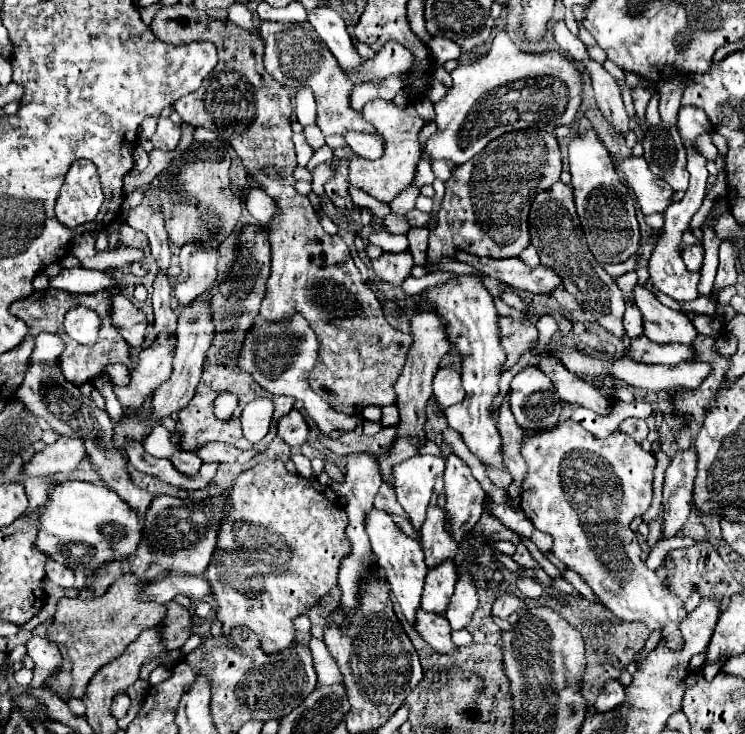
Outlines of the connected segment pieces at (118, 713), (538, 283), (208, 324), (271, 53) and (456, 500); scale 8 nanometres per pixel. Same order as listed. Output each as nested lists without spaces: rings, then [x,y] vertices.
[[[122,692],[122,694],[114,696],[114,704],[112,704],[110,714],[116,716],[116,718],[124,718],[126,712],[128,712],[128,706],[130,706],[130,698],[128,698],[126,692]]]
[[[458,252],[460,262],[468,262],[476,270],[484,272],[490,278],[498,278],[514,288],[528,290],[532,294],[552,294],[558,286],[562,286],[562,280],[558,280],[558,274],[552,268],[526,266],[520,258],[508,258],[508,260],[490,260],[490,258],[478,258],[474,254]]]
[[[202,298],[194,300],[194,304],[188,304],[186,308],[178,308],[178,330],[176,330],[176,352],[174,352],[174,360],[172,360],[172,376],[168,382],[164,382],[152,398],[152,414],[156,414],[156,418],[166,418],[172,412],[180,412],[182,408],[188,406],[188,402],[194,396],[194,390],[200,382],[200,374],[202,374],[202,364],[206,358],[206,350],[210,348],[210,342],[214,338],[214,320],[210,316],[210,304]]]
[[[262,22],[260,36],[266,42],[266,54],[264,54],[264,66],[266,72],[278,80],[282,86],[288,88],[312,88],[316,98],[316,124],[324,132],[324,136],[330,134],[342,134],[344,130],[366,130],[370,132],[372,126],[362,118],[360,112],[350,108],[350,92],[354,84],[350,78],[338,68],[338,62],[334,56],[330,56],[326,44],[318,40],[318,34],[310,28],[310,24],[304,22]]]
[[[450,454],[446,458],[444,480],[446,480],[444,510],[448,514],[450,534],[456,544],[462,544],[484,512],[482,502],[486,498],[486,492],[472,476],[466,462],[460,460],[456,454]]]

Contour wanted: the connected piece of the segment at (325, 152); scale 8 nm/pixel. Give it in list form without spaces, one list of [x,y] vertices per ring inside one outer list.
[[[322,146],[322,148],[318,148],[316,152],[314,152],[314,156],[312,156],[312,160],[308,162],[308,170],[312,170],[312,168],[316,168],[320,162],[330,162],[332,160],[332,150],[328,148],[328,146]]]

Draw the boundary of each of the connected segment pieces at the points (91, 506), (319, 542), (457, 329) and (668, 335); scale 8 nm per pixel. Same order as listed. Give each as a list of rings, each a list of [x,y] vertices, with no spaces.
[[[82,480],[54,484],[38,518],[36,548],[72,572],[92,572],[108,560],[124,560],[138,548],[142,534],[138,514],[114,490]]]
[[[266,460],[262,464],[256,464],[254,468],[242,472],[228,490],[230,510],[224,514],[222,520],[222,532],[218,532],[218,544],[214,548],[214,556],[210,560],[210,566],[206,568],[204,576],[210,580],[210,590],[216,600],[216,616],[224,624],[224,632],[230,632],[234,626],[248,626],[254,630],[262,642],[262,650],[272,654],[280,652],[282,648],[288,648],[296,640],[296,630],[292,626],[292,620],[300,614],[306,614],[324,594],[328,594],[338,584],[338,572],[342,566],[342,560],[350,554],[350,540],[346,540],[346,510],[340,502],[340,498],[332,492],[330,486],[320,484],[316,478],[302,478],[300,474],[290,474],[280,460]]]
[[[458,276],[442,286],[430,288],[422,294],[422,302],[436,310],[446,322],[446,332],[450,344],[462,354],[462,384],[466,390],[464,402],[444,410],[448,424],[458,430],[470,448],[484,464],[492,468],[504,468],[500,452],[500,434],[496,428],[496,414],[490,414],[490,404],[498,396],[498,380],[502,374],[502,364],[506,360],[500,336],[498,336],[498,312],[494,308],[492,296],[474,276]]]
[[[636,286],[634,300],[644,314],[644,334],[648,340],[656,344],[692,344],[696,340],[698,332],[688,316],[660,304],[648,288]]]

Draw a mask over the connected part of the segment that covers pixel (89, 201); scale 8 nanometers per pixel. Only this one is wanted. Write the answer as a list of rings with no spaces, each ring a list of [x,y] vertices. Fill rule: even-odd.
[[[90,160],[74,162],[56,200],[56,218],[68,228],[78,228],[94,220],[100,204],[102,188],[94,164]]]

